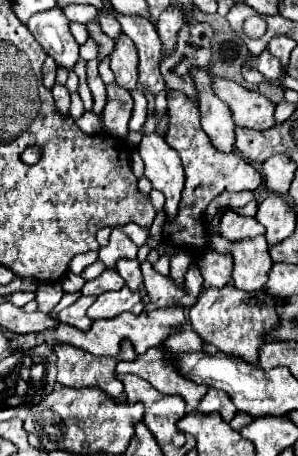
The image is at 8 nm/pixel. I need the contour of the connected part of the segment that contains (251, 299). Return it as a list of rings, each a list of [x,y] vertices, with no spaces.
[[[227,284],[221,290],[207,288],[199,294],[197,304],[189,312],[193,330],[201,336],[201,340],[217,350],[233,356],[241,356],[249,364],[257,364],[257,350],[265,342],[269,330],[277,326],[275,300],[267,292],[243,292]]]

